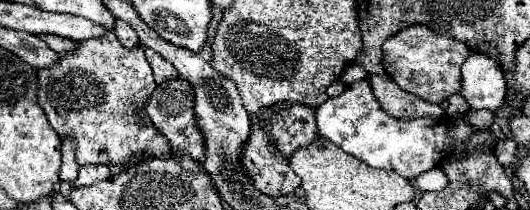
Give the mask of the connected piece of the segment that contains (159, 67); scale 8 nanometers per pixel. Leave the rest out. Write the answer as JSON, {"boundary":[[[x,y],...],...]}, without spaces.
{"boundary":[[[143,48],[143,50],[145,50],[147,62],[149,62],[151,68],[153,68],[153,76],[155,76],[155,82],[157,82],[157,84],[163,84],[163,82],[169,82],[169,80],[177,80],[177,78],[179,78],[177,70],[175,70],[161,54],[157,54],[157,52],[151,50],[151,48]]]}

